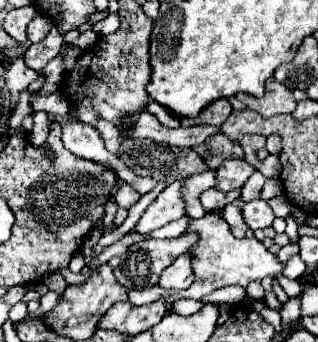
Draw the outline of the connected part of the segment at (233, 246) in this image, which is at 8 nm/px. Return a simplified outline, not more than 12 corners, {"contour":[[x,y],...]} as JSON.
{"contour":[[219,215],[191,219],[195,281],[167,305],[219,287],[277,281],[285,265],[259,239],[235,239]]}

